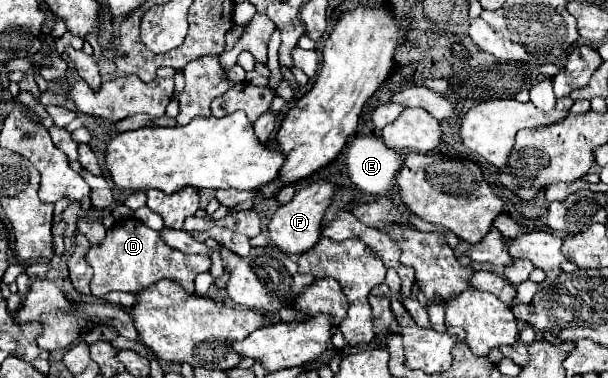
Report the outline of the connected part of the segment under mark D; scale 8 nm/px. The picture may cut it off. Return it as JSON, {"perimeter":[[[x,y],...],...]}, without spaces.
{"perimeter":[[[133,215],[119,219],[113,227],[109,227],[107,237],[101,243],[89,247],[87,261],[95,271],[93,279],[91,279],[91,293],[97,297],[103,297],[111,291],[139,293],[139,291],[151,287],[153,283],[157,283],[161,279],[175,279],[187,291],[191,291],[195,275],[203,273],[211,267],[209,257],[185,255],[179,249],[169,247],[161,239],[161,233],[149,229],[143,221],[139,221]]]}

